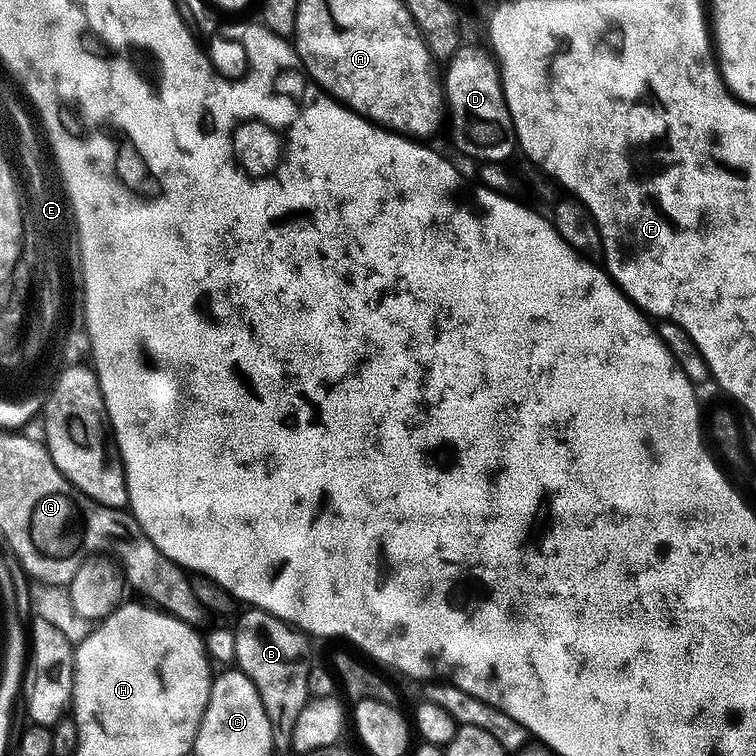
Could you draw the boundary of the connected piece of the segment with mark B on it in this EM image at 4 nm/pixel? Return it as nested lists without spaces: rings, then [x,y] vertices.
[[[249,607],[242,612],[239,613],[240,621],[234,625],[234,664],[254,682],[258,698],[262,698],[266,718],[270,718],[273,749],[277,753],[287,753],[292,747],[294,722],[298,722],[298,714],[302,714],[310,699],[308,675],[314,664],[308,661],[309,637],[301,629],[293,628],[260,608]]]

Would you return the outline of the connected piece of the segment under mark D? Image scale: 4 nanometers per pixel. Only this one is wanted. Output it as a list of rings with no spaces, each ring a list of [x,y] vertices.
[[[465,43],[447,61],[442,72],[446,110],[450,115],[450,124],[456,133],[452,140],[456,148],[465,157],[477,162],[508,162],[512,151],[517,151],[516,131],[506,106],[504,87],[500,81],[500,66],[496,57],[487,47],[475,48]]]

